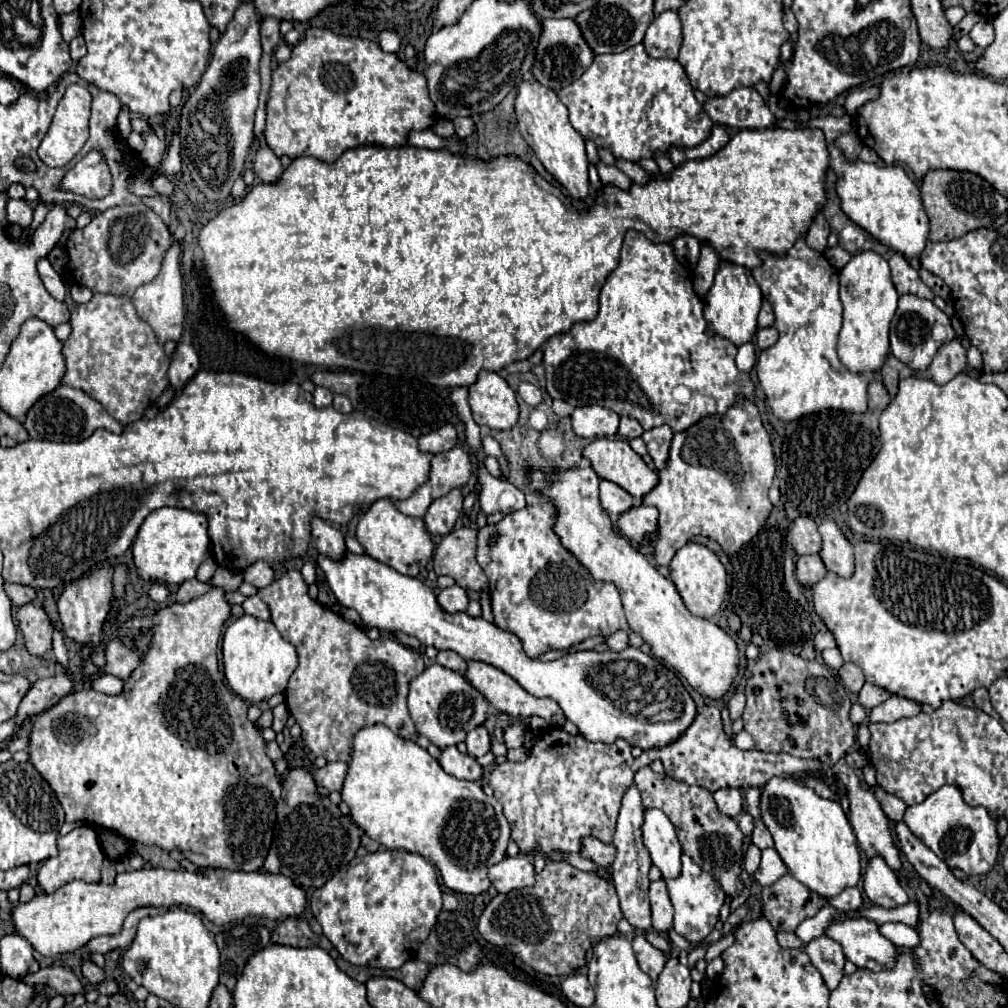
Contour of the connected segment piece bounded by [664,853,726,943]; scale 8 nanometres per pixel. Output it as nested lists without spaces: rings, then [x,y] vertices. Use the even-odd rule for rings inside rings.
[[[682,853],[682,871],[676,879],[664,879],[668,895],[674,905],[674,929],[690,943],[700,943],[716,925],[720,917],[720,907],[724,905],[726,893],[720,889],[718,881],[700,865],[696,865],[686,853]]]

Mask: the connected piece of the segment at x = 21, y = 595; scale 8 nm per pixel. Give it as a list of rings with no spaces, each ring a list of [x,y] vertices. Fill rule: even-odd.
[[[6,583],[4,585],[8,597],[12,599],[12,603],[16,607],[22,607],[26,603],[32,603],[36,599],[36,591],[32,587],[26,587],[26,585],[16,585],[16,583]]]

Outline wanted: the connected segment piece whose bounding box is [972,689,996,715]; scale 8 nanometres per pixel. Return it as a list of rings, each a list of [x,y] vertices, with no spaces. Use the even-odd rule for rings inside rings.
[[[976,689],[976,691],[972,693],[972,697],[974,697],[974,703],[976,703],[976,707],[978,707],[978,709],[982,709],[984,713],[996,715],[996,713],[994,713],[994,709],[990,707],[990,703],[988,703],[988,691],[986,691],[986,689]]]

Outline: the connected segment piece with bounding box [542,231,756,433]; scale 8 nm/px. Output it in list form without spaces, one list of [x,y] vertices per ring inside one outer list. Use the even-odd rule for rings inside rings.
[[[628,231],[624,237],[624,245],[622,245],[622,255],[620,255],[620,263],[618,267],[608,275],[602,291],[600,291],[600,311],[598,317],[590,323],[576,323],[568,333],[564,335],[556,335],[552,339],[546,341],[544,345],[544,359],[542,365],[546,369],[546,391],[552,399],[562,399],[566,403],[570,403],[572,407],[586,407],[586,405],[600,405],[606,409],[612,409],[614,413],[628,415],[632,419],[636,419],[644,431],[650,431],[654,427],[660,427],[662,423],[670,425],[670,429],[674,433],[682,433],[684,429],[692,427],[694,423],[698,423],[700,419],[708,417],[708,415],[724,415],[732,405],[738,403],[738,395],[742,395],[744,399],[754,401],[754,381],[750,379],[748,373],[738,371],[734,357],[736,357],[736,347],[722,339],[722,337],[710,337],[706,335],[706,319],[704,319],[704,305],[702,299],[694,293],[692,289],[692,275],[690,271],[680,265],[674,257],[674,249],[672,245],[654,245],[652,241],[648,241],[644,237],[644,233],[638,231]]]

